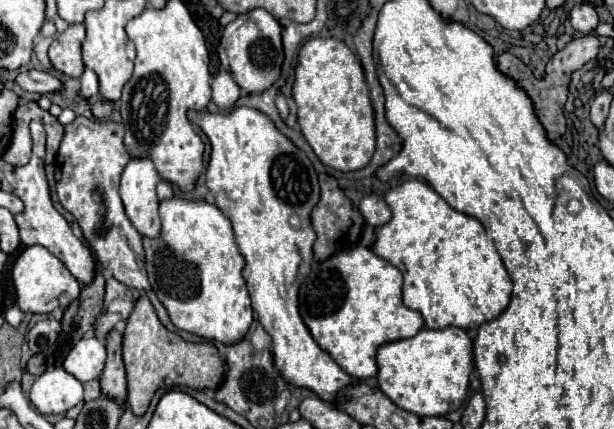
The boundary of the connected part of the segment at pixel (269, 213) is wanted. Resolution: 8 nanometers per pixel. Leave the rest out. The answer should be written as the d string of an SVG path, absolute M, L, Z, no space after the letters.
M233 107L231 113L189 111L187 117L211 143L205 183L215 197L215 205L233 223L239 251L247 261L243 277L253 311L257 311L259 323L273 339L275 369L285 383L311 389L323 401L335 405L337 393L359 381L347 375L315 343L299 313L299 287L311 271L313 241L317 239L311 227L311 211L319 201L313 163L259 109Z

